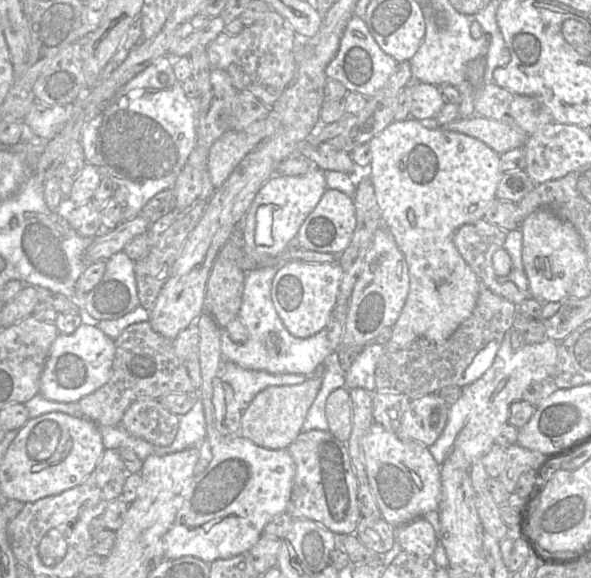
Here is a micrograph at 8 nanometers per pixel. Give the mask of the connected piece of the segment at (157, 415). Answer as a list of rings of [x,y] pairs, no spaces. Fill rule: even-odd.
[[[142,397],[126,409],[121,425],[134,437],[169,446],[177,435],[179,416],[167,410],[159,399]]]

